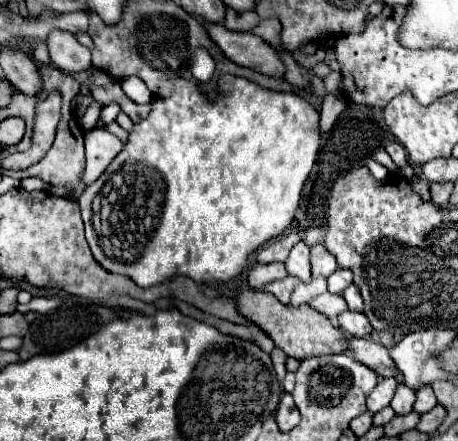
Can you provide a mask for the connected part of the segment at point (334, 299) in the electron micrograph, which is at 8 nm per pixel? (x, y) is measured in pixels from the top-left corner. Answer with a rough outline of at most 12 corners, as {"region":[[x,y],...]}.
{"region":[[331,292],[315,296],[311,304],[325,316],[347,310],[343,296]]}

